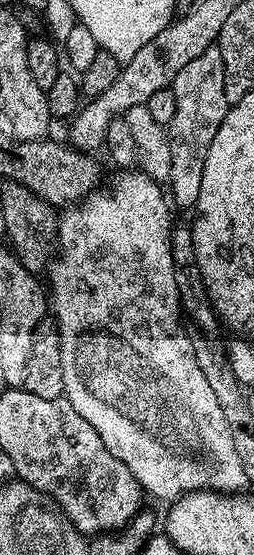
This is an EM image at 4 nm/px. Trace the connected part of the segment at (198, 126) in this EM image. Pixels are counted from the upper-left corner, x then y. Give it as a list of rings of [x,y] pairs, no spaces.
[[[218,45],[205,48],[205,52],[197,56],[197,60],[185,64],[185,68],[177,72],[175,82],[169,88],[177,100],[177,112],[173,112],[173,120],[167,127],[171,156],[169,194],[176,207],[191,208],[201,192],[201,175],[205,173],[205,156],[209,156],[209,144],[213,144],[213,136],[217,136],[217,128],[221,128],[221,120],[225,120],[229,109],[225,96],[223,61]]]

